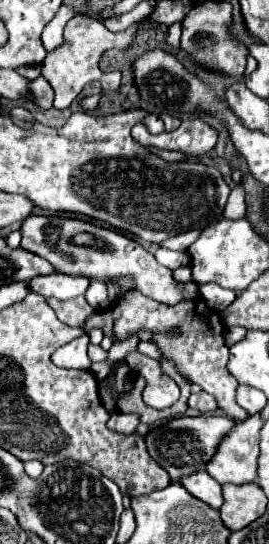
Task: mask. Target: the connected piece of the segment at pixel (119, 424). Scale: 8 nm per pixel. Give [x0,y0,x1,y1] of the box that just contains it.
[107,411,139,435]

